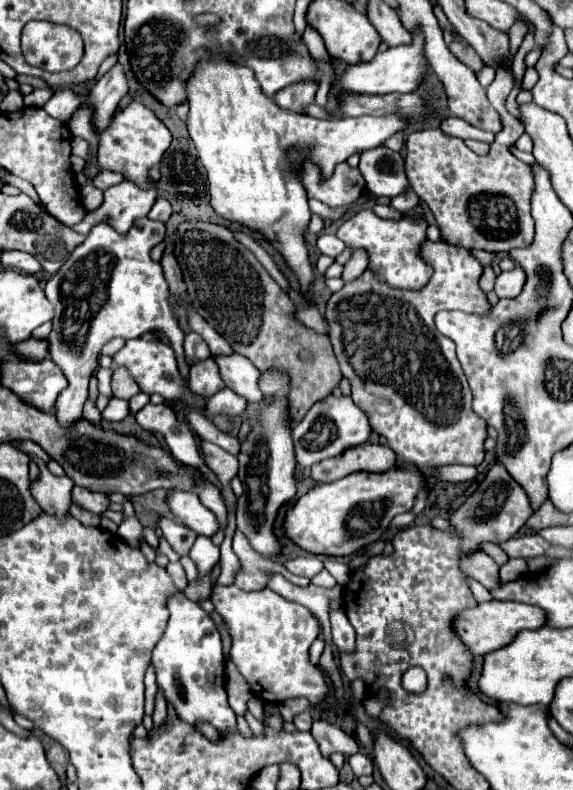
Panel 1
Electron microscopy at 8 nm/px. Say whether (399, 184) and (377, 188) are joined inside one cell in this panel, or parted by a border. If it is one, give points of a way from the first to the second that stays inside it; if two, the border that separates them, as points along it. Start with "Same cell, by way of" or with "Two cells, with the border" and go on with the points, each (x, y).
Same cell, by way of (388, 188)

